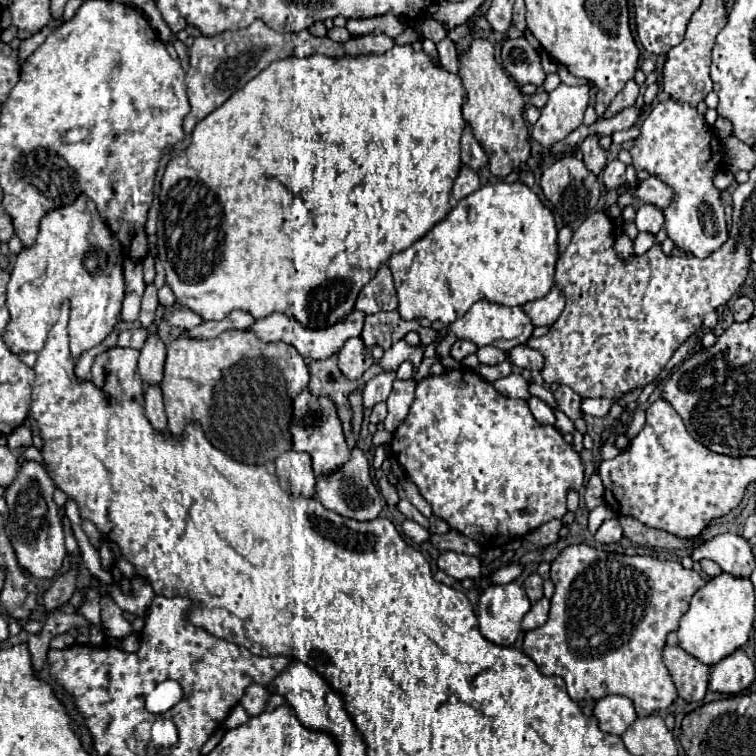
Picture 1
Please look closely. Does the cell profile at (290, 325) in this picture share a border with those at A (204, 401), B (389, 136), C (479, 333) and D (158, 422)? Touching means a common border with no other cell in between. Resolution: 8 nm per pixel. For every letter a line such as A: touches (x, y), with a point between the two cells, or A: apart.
A: touches (278, 341)
B: touches (302, 324)
C: apart
D: apart

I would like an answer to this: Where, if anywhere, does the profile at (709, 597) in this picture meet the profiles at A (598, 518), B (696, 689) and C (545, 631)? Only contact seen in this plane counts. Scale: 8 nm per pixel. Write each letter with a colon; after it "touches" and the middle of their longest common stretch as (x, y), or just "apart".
A: apart
B: touches (694, 656)
C: touches (689, 605)

